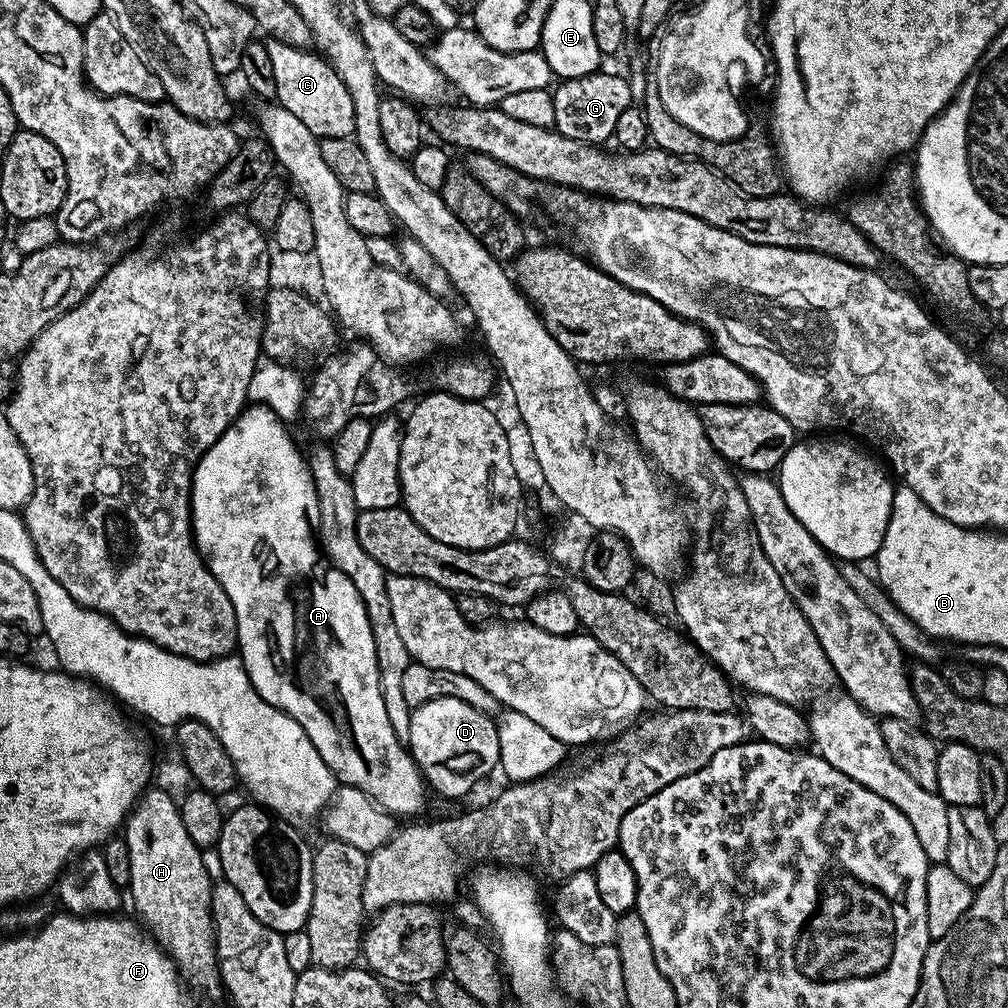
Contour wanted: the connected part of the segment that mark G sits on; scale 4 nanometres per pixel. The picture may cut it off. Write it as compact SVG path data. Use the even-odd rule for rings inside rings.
M601 70L577 80L566 80L555 85L552 92L554 102L554 128L566 138L581 140L584 144L603 145L616 135L618 118L622 110L633 107L630 86L623 75Z

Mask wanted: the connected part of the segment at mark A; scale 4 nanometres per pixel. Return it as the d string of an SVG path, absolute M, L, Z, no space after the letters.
M252 404L241 411L228 429L220 435L218 442L214 442L214 446L205 450L199 462L196 463L196 467L192 469L192 539L196 542L196 549L204 557L204 563L214 574L214 578L220 583L222 590L226 590L226 598L230 598L230 602L234 606L234 614L238 622L238 634L236 635L238 655L244 662L244 669L248 672L254 690L258 690L260 697L266 702L270 702L270 706L282 710L287 716L294 718L294 722L298 722L298 726L302 726L302 730L306 730L310 742L314 742L314 750L318 750L318 754L322 754L322 762L326 762L326 766L330 766L330 770L341 785L362 790L385 812L391 812L393 817L419 817L416 815L424 808L425 779L421 776L420 768L413 760L405 741L396 737L394 726L390 726L390 718L386 718L386 702L382 702L382 690L380 689L380 667L374 650L374 634L370 630L370 618L366 614L366 606L362 602L358 590L354 590L354 582L350 582L350 578L346 578L346 574L335 570L329 571L330 574L325 578L324 584L319 584L312 577L312 571L316 568L318 544L314 539L313 521L312 524L308 521L308 515L312 518L318 517L316 491L305 453L300 453L296 449L291 434L284 428L287 427L266 405Z

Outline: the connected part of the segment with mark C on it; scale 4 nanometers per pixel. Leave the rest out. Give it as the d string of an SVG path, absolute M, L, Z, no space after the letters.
M269 39L267 48L274 68L278 104L290 110L319 138L342 138L355 133L354 102L342 78L332 69L323 55L308 48L295 48L281 40Z

